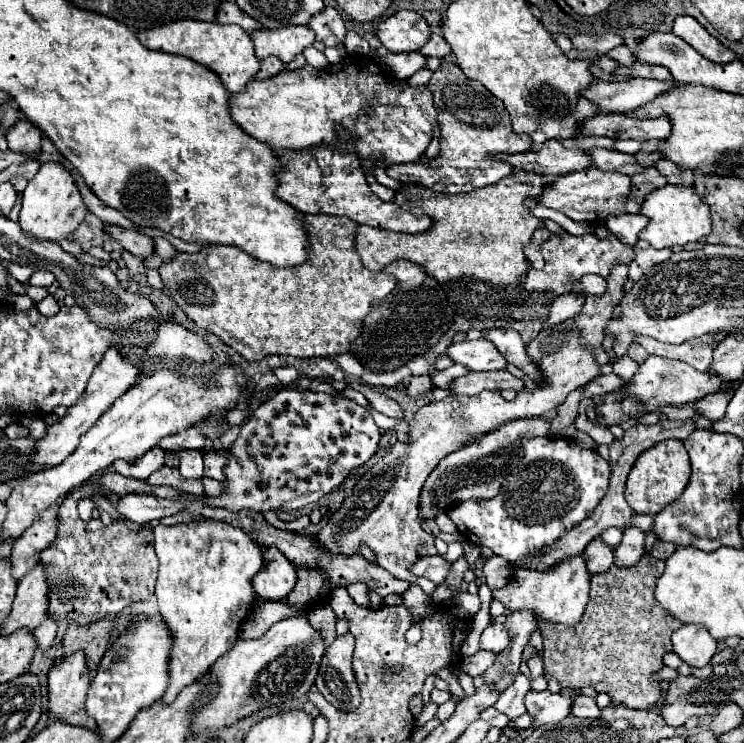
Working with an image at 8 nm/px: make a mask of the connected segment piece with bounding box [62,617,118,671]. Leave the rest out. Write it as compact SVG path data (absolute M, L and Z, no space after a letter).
M108 617L108 619L100 619L98 623L88 623L86 627L78 625L78 623L70 623L66 633L64 633L64 655L72 655L78 649L86 651L86 663L90 667L90 671L96 671L110 635L114 631L114 627L118 627L118 617Z

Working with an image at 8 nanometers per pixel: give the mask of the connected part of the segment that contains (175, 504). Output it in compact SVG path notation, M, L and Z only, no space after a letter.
M120 495L116 501L116 511L134 521L134 523L150 523L150 521L160 521L162 517L170 517L174 513L180 513L184 503L180 501L168 501L168 499L158 499L154 495Z

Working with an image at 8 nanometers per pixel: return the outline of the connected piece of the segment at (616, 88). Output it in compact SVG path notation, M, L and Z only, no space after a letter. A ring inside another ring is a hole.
M630 79L622 83L596 81L582 91L582 95L594 101L604 113L630 113L678 85L680 83L658 79Z

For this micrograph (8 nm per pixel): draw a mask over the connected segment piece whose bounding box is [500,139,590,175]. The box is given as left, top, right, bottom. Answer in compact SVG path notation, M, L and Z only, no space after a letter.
M550 139L536 151L502 155L500 159L510 163L512 167L518 167L530 173L540 173L540 175L566 175L566 173L584 171L590 167L590 155L586 155L586 151L566 149L556 139Z

